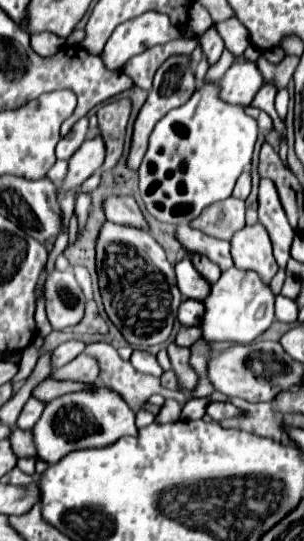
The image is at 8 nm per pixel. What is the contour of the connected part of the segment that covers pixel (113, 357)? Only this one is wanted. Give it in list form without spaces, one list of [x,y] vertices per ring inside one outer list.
[[[107,342],[89,344],[89,346],[85,348],[85,354],[89,354],[91,358],[97,358],[97,364],[99,364],[99,382],[101,382],[103,386],[107,386],[109,390],[121,394],[121,398],[123,398],[134,411],[140,409],[141,404],[147,402],[153,394],[161,394],[165,399],[175,399],[182,405],[189,400],[184,392],[169,390],[161,386],[160,378],[137,372],[130,361],[123,360],[123,358],[117,354],[117,350],[115,350],[111,344],[107,344]]]

